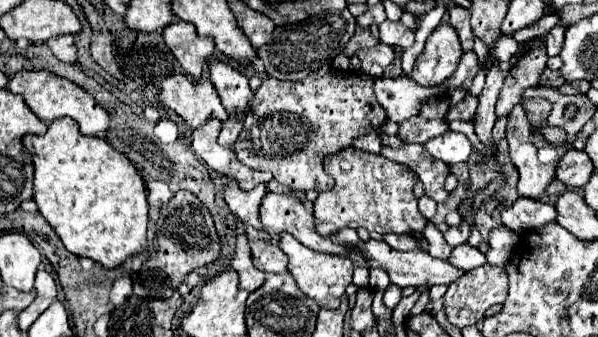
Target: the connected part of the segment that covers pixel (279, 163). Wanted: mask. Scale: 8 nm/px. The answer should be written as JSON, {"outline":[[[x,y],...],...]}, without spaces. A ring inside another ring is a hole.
{"outline":[[[323,66],[321,70],[315,70],[307,74],[307,78],[297,82],[267,78],[255,92],[251,110],[245,118],[243,132],[235,142],[235,152],[245,166],[253,170],[271,172],[277,182],[287,184],[291,190],[323,192],[333,188],[333,178],[323,168],[325,158],[331,154],[337,154],[339,150],[349,148],[353,140],[357,140],[359,136],[367,136],[369,132],[379,128],[385,122],[385,118],[387,114],[383,112],[383,108],[375,104],[371,82],[355,76],[353,70],[343,72],[343,70],[335,70],[333,66]]]}

